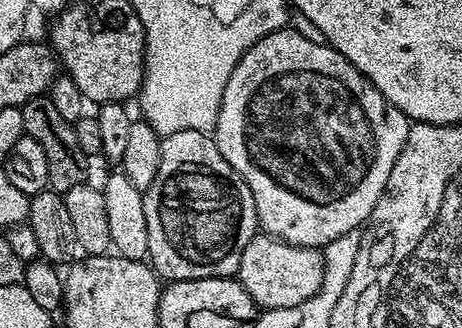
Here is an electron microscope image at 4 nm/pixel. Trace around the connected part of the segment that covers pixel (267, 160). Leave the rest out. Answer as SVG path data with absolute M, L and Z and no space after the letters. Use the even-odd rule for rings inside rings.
M286 28L263 36L263 40L255 43L241 57L239 64L235 64L235 72L231 72L227 88L223 88L223 104L217 117L215 141L227 164L231 164L231 168L235 168L239 176L243 176L247 188L251 188L257 225L264 233L271 238L282 238L292 246L323 248L328 242L335 240L335 236L343 236L343 232L351 232L368 223L375 204L385 191L387 176L391 176L391 168L395 168L395 160L407 140L410 125L410 119L399 108L392 106L338 50L328 44L315 44L301 36L297 30Z

